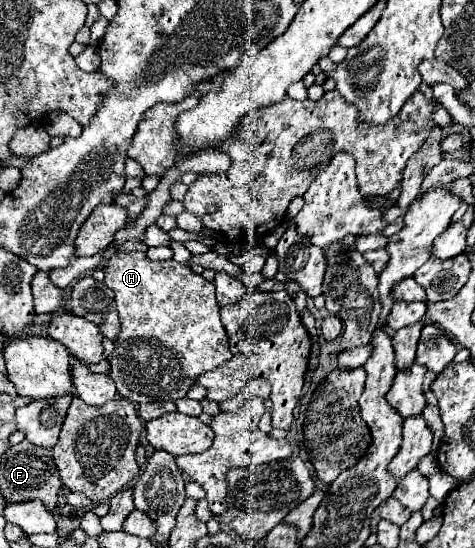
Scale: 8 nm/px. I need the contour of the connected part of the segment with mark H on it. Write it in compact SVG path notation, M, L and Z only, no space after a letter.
M145 252L113 254L105 266L105 284L115 292L117 312L121 320L121 334L115 340L115 354L111 356L111 372L117 392L135 402L179 400L195 384L197 376L217 368L231 358L227 332L219 320L219 304L215 300L215 284L201 274L193 274L189 266L175 260L153 262Z

